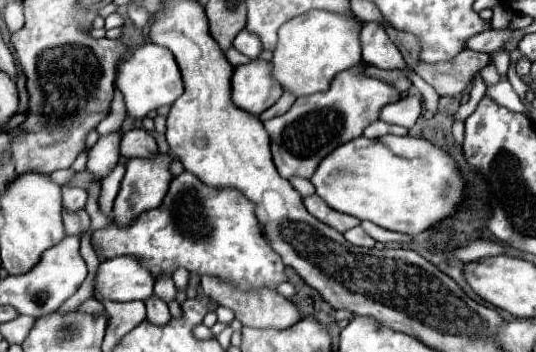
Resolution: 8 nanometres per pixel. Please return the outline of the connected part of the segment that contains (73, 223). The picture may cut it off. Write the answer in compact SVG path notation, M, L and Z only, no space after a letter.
M66 209L62 211L64 213L64 227L68 231L68 235L74 235L74 233L86 233L88 227L90 227L90 217L86 213L86 209L78 209L78 213L66 213Z

